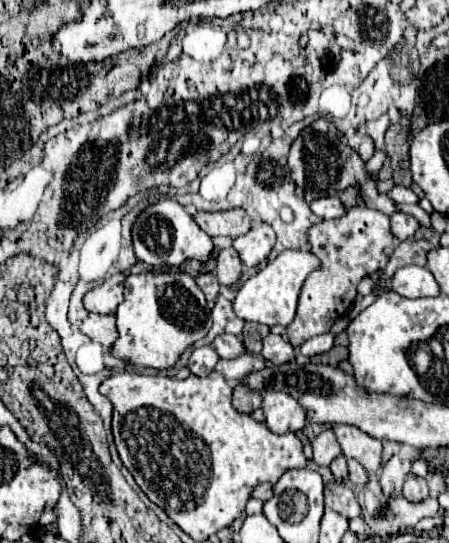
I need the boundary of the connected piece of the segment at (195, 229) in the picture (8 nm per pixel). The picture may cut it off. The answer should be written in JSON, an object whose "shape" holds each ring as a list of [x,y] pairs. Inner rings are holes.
{"shape":[[[170,198],[152,204],[136,218],[132,228],[132,240],[136,258],[150,266],[180,266],[186,260],[206,262],[214,248],[212,238],[204,230],[200,230],[194,218],[184,210],[184,206]]]}

